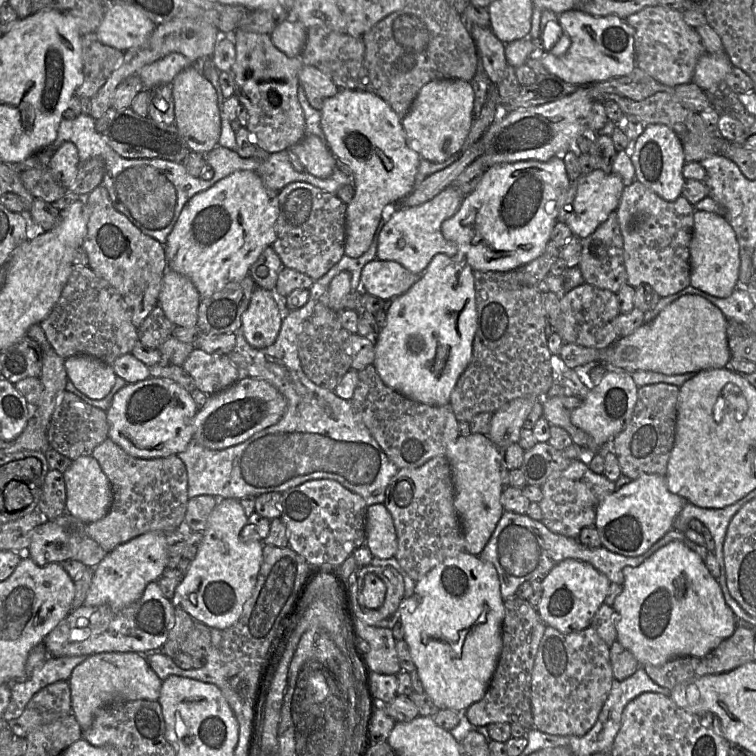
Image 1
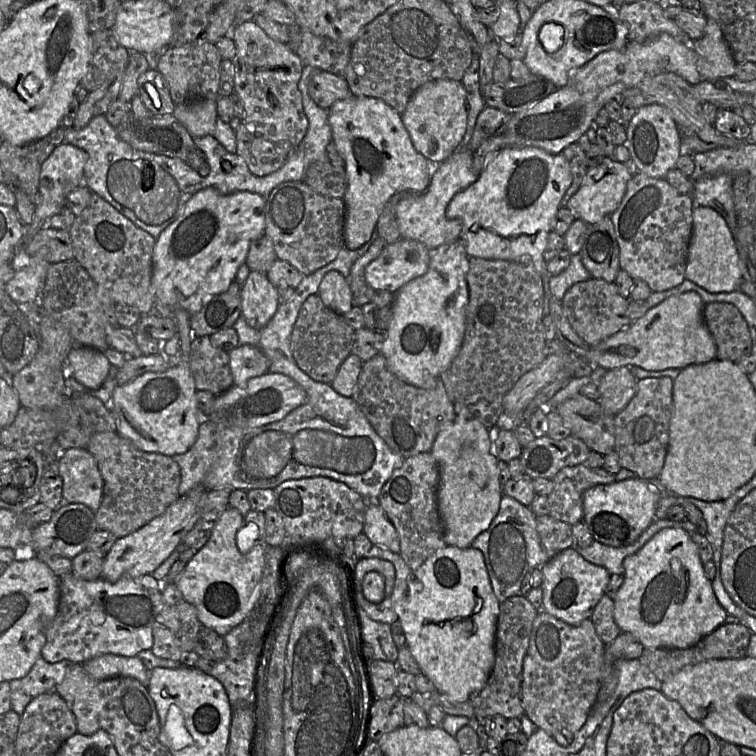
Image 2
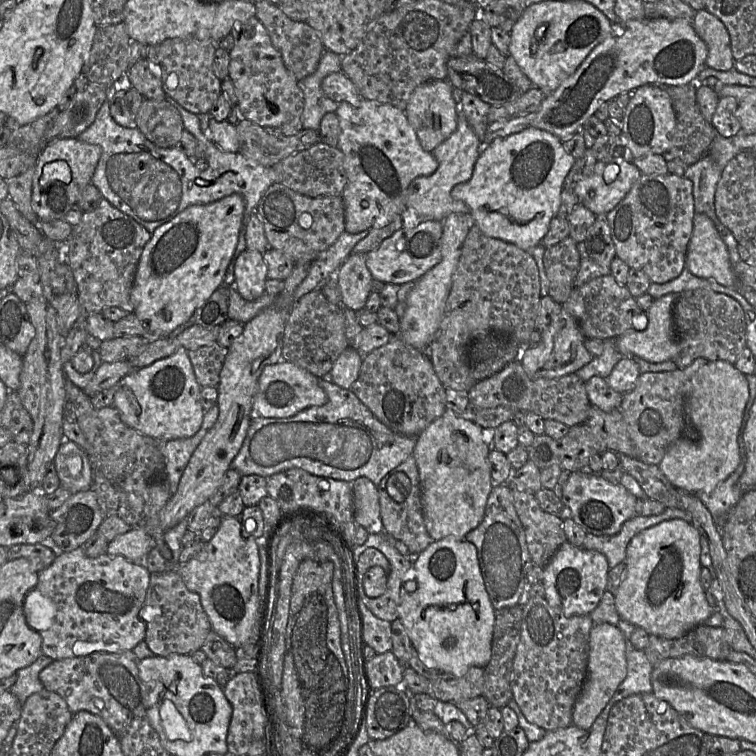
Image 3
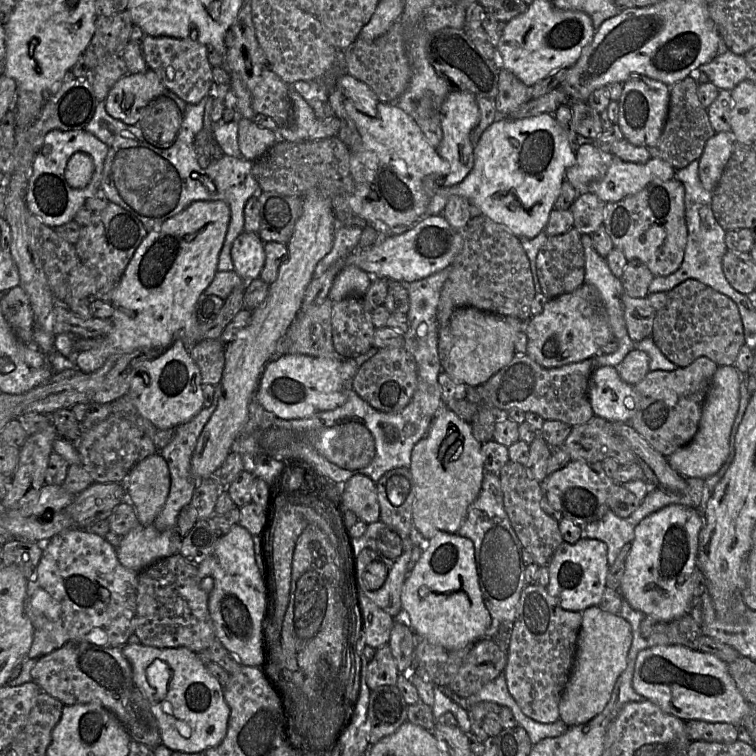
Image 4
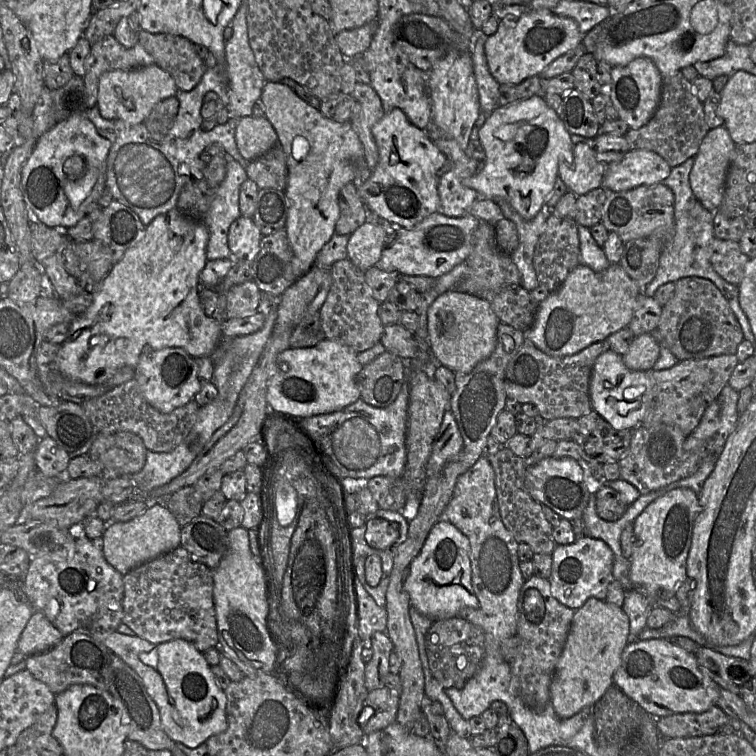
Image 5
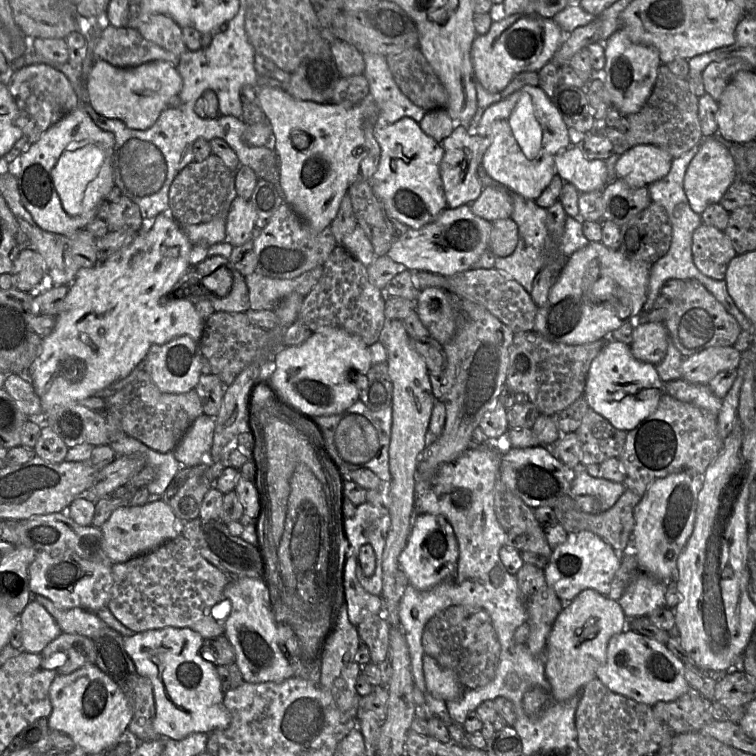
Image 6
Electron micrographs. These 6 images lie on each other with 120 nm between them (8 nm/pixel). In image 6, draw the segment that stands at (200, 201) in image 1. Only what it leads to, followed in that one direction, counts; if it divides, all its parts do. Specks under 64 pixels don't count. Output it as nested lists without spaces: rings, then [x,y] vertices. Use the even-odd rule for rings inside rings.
[[[161,213],[148,232],[138,233],[104,262],[78,270],[64,300],[64,310],[56,318],[53,332],[42,339],[42,352],[28,369],[29,382],[39,397],[42,412],[63,407],[94,396],[96,392],[127,376],[145,359],[151,345],[162,345],[187,335],[199,342],[205,320],[189,300],[171,295],[176,283],[190,268],[192,243],[181,225],[170,215]]]

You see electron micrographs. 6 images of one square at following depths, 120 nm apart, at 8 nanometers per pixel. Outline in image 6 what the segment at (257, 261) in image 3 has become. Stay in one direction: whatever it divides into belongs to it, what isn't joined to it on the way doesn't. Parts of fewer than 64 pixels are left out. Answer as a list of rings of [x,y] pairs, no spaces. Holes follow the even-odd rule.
[[[239,195],[231,203],[226,219],[226,242],[241,246],[255,238],[256,211],[250,200]]]

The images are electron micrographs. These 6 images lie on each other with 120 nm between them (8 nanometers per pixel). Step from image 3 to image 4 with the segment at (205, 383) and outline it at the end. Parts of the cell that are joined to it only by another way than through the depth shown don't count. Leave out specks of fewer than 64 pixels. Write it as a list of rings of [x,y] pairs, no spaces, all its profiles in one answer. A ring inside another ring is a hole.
[[[220,339],[202,340],[191,346],[189,353],[200,369],[203,384],[217,385],[221,382],[225,347]]]

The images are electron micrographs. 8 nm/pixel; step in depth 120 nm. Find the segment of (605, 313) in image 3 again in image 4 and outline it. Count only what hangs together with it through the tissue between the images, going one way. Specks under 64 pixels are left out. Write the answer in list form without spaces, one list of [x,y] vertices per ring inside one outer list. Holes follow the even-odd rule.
[[[624,293],[621,301],[626,328],[633,342],[637,343],[651,336],[657,311],[647,297],[637,298]]]

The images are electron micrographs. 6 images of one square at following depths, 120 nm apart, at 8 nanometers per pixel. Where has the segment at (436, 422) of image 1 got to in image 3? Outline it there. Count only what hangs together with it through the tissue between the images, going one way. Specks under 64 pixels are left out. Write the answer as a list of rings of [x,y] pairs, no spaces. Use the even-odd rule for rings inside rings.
[[[399,335],[363,355],[357,380],[350,390],[372,414],[396,434],[418,437],[446,411],[446,388],[437,377],[426,351],[407,345]]]

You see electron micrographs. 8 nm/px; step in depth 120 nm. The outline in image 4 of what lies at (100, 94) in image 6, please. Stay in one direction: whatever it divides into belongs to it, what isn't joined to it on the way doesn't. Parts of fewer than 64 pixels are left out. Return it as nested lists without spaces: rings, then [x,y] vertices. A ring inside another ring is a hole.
[[[151,69],[143,73],[120,78],[109,90],[105,99],[107,113],[127,125],[135,125],[143,109],[156,97],[169,91]]]

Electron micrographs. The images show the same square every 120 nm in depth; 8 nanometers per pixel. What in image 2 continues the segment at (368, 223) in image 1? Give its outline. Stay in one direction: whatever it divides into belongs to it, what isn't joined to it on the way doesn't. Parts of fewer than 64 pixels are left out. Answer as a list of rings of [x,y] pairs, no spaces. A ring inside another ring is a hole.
[[[350,96],[336,101],[328,110],[332,140],[345,162],[348,188],[344,195],[346,205],[345,246],[350,250],[360,248],[369,241],[386,202],[398,192],[421,193],[430,185],[440,163],[427,160],[413,146],[402,115],[384,101],[371,97]]]

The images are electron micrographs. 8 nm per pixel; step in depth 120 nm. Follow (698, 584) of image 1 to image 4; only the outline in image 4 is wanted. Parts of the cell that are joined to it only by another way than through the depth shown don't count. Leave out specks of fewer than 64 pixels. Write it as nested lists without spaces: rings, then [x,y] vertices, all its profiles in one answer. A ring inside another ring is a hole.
[[[678,504],[650,514],[636,526],[619,588],[621,596],[633,609],[659,622],[671,621],[689,613],[693,599],[691,578],[697,569],[698,540],[702,527],[700,511]]]

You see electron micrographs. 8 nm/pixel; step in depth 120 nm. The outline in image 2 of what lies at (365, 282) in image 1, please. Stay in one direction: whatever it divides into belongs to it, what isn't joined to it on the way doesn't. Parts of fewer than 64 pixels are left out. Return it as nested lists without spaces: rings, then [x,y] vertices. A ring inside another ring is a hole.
[[[400,238],[386,245],[365,269],[366,283],[375,291],[396,293],[401,287],[424,275],[430,262],[430,249],[417,240]]]

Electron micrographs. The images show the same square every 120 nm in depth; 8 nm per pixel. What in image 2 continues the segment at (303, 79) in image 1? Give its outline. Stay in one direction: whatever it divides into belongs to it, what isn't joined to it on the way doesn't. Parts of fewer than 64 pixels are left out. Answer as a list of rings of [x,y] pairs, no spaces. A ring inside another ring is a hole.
[[[315,70],[311,76],[308,92],[315,104],[325,110],[329,110],[336,101],[352,96],[344,77],[322,70]]]

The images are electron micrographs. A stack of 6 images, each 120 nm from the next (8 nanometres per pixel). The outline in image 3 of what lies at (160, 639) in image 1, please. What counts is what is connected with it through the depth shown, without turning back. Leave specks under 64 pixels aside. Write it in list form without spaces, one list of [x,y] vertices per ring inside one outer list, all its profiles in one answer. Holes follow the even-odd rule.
[[[83,547],[69,552],[59,552],[48,568],[38,572],[37,586],[26,595],[24,602],[24,614],[27,624],[38,632],[42,638],[42,654],[52,660],[62,660],[87,656],[95,652],[119,653],[133,650],[139,642],[145,639],[146,625],[140,617],[140,611],[146,598],[150,577],[151,573],[142,564],[132,563],[120,555],[110,556],[105,553],[99,557],[90,558],[85,554]]]

